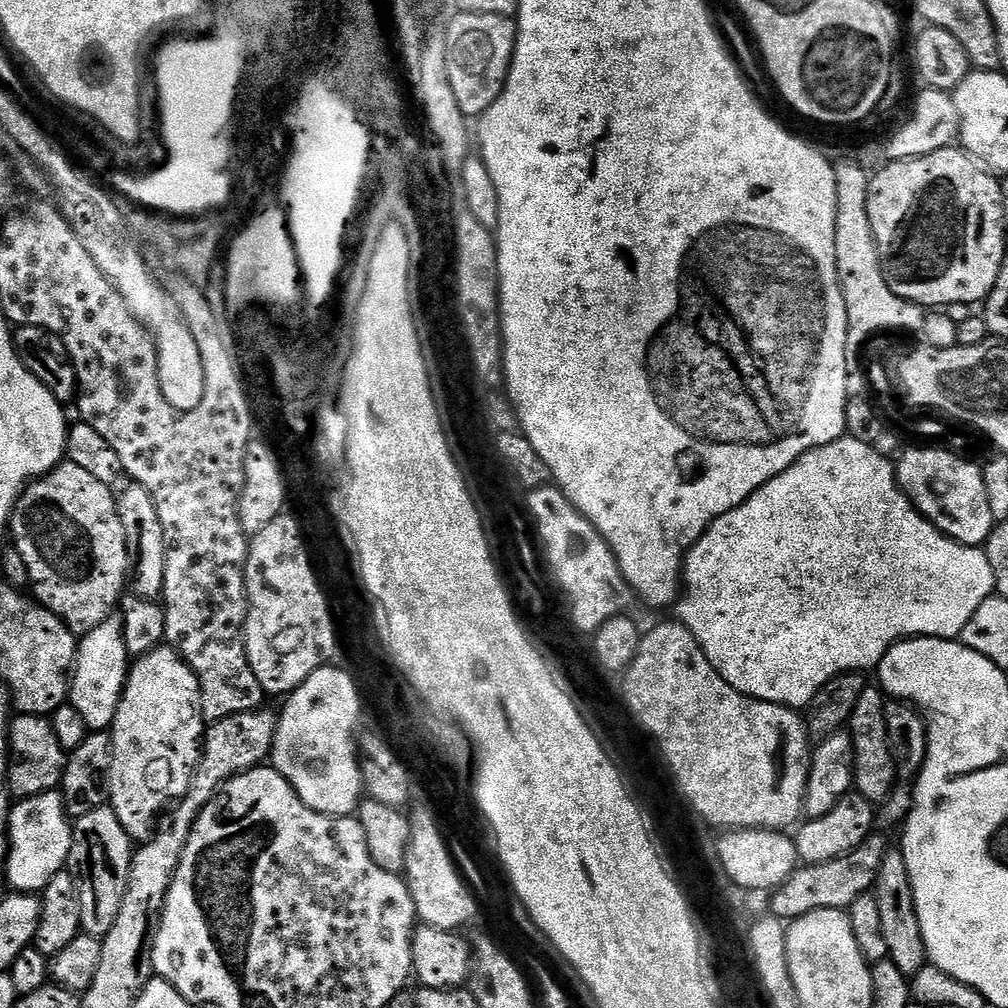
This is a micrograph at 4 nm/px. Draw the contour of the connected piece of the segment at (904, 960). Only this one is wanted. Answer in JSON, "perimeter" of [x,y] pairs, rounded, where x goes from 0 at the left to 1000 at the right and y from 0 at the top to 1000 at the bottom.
{"perimeter":[[[882,840],[877,846],[867,888],[875,911],[875,928],[879,931],[881,951],[887,954],[887,958],[891,958],[891,962],[895,962],[897,968],[904,970],[922,955],[922,950],[915,931],[915,919],[911,919],[907,883],[903,879],[903,863],[899,863],[899,851],[892,840]]]}

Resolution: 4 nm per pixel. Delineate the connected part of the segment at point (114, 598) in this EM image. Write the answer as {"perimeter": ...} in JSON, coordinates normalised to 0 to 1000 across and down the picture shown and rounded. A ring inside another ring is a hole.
{"perimeter":[[[61,458],[39,476],[33,476],[12,503],[11,532],[11,539],[18,550],[22,550],[22,558],[26,558],[31,590],[52,606],[70,627],[82,629],[93,625],[93,621],[116,606],[124,590],[127,573],[125,534],[121,530],[112,485],[97,478],[93,470],[81,466],[81,462],[76,460]]]}

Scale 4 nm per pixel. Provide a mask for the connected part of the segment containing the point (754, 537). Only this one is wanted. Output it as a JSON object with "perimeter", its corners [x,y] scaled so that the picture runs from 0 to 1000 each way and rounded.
{"perimeter":[[[840,431],[833,436],[823,438],[819,442],[812,442],[806,444],[800,450],[796,450],[790,457],[780,466],[776,466],[776,470],[772,470],[764,478],[760,478],[748,490],[744,490],[744,494],[740,498],[736,498],[730,504],[726,504],[720,510],[716,510],[711,514],[703,524],[690,537],[688,543],[683,547],[683,551],[679,554],[677,561],[677,590],[673,595],[673,604],[675,603],[674,618],[680,619],[685,625],[685,629],[688,629],[688,633],[692,637],[692,641],[700,649],[700,653],[708,661],[710,668],[717,673],[724,681],[728,681],[730,687],[734,687],[737,690],[746,690],[750,694],[759,694],[765,698],[774,698],[777,702],[789,702],[791,704],[801,703],[805,694],[811,690],[814,683],[819,681],[819,677],[823,677],[828,671],[834,671],[837,667],[856,668],[857,663],[868,664],[873,658],[873,654],[885,644],[887,639],[893,638],[898,633],[908,633],[910,631],[930,631],[936,635],[946,635],[952,633],[955,629],[955,623],[966,613],[966,609],[975,598],[980,597],[981,592],[988,586],[988,578],[986,577],[986,567],[982,565],[982,558],[978,554],[975,543],[965,542],[962,540],[951,540],[949,536],[944,536],[940,532],[935,531],[932,526],[920,516],[908,502],[901,497],[900,492],[893,485],[893,481],[889,478],[889,465],[886,457],[880,452],[871,450],[863,442],[859,442],[859,438],[851,438],[845,433]]]}

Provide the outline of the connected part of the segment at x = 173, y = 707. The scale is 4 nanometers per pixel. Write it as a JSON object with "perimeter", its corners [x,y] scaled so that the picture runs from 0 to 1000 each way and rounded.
{"perimeter":[[[160,641],[144,651],[134,652],[127,664],[127,676],[123,679],[123,688],[109,723],[111,755],[105,775],[106,797],[113,808],[117,808],[121,823],[125,823],[132,834],[146,834],[156,820],[159,805],[174,799],[185,788],[198,754],[203,725],[204,715],[198,706],[198,678],[179,648],[174,643]]]}

